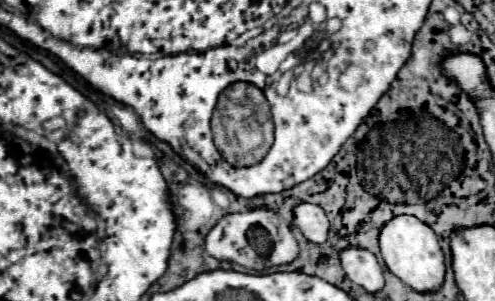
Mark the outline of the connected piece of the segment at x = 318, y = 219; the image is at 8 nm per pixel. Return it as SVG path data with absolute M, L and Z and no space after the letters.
M299 203L293 207L293 225L313 243L327 241L327 229L329 221L325 211L319 205L313 203Z

